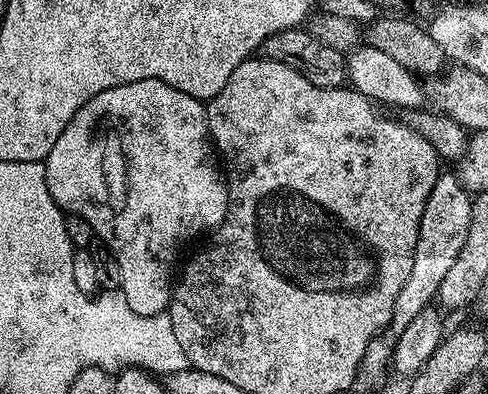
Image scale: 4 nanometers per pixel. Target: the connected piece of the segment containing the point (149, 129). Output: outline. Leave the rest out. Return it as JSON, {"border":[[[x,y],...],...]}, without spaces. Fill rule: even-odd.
{"border":[[[156,77],[109,87],[93,99],[86,101],[77,111],[77,115],[73,115],[73,119],[69,119],[69,127],[65,127],[65,131],[61,131],[61,135],[57,135],[57,143],[53,143],[53,151],[49,151],[49,155],[45,158],[45,164],[49,195],[53,195],[53,199],[60,209],[87,220],[92,225],[94,236],[110,246],[107,247],[117,262],[121,286],[123,285],[124,294],[122,293],[122,296],[125,298],[127,306],[138,316],[154,317],[156,314],[162,314],[168,308],[171,299],[173,288],[171,268],[175,265],[175,256],[178,255],[183,240],[187,236],[195,237],[198,233],[205,232],[206,229],[208,231],[218,229],[219,224],[227,217],[227,187],[221,176],[216,154],[213,152],[213,142],[207,132],[207,110],[204,102],[198,101],[193,95]]]}

